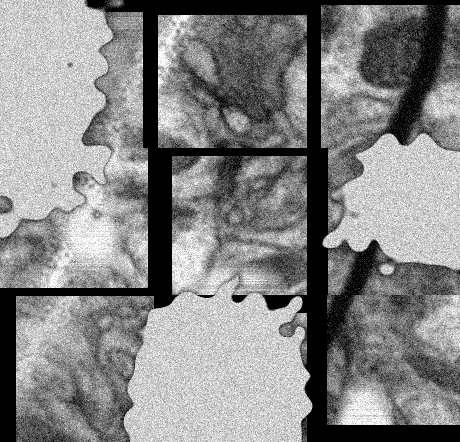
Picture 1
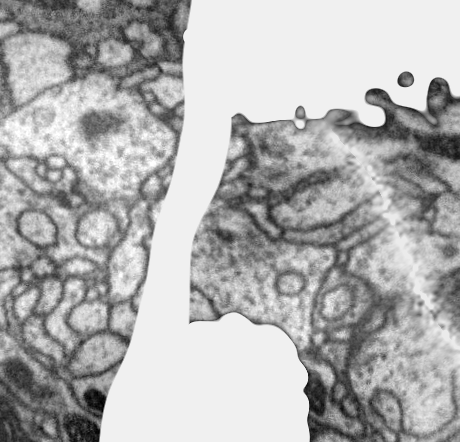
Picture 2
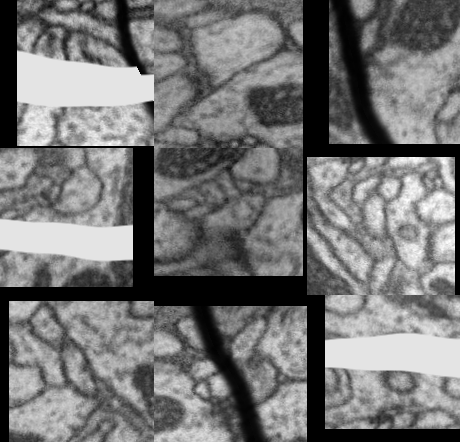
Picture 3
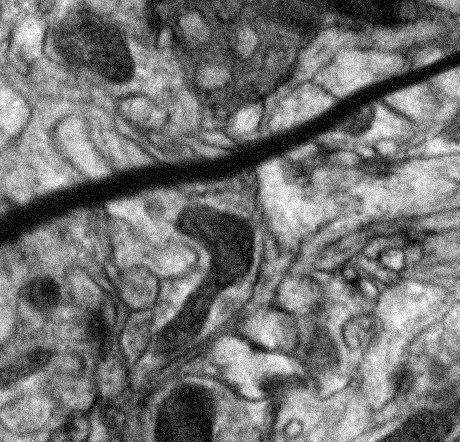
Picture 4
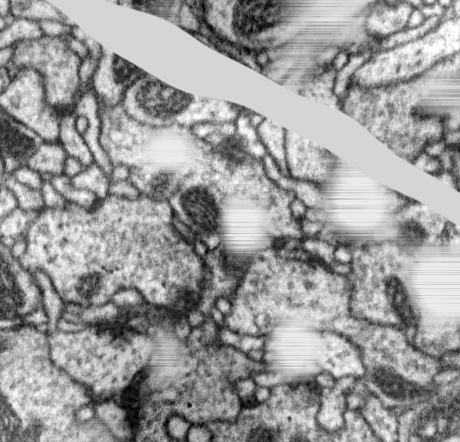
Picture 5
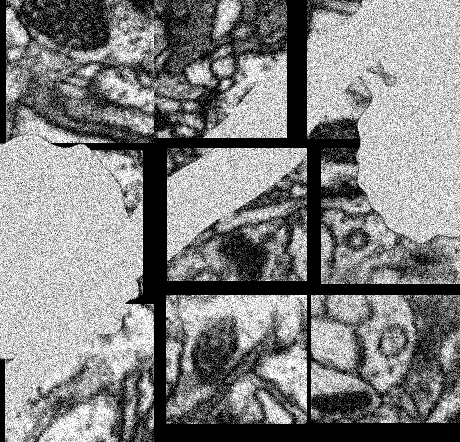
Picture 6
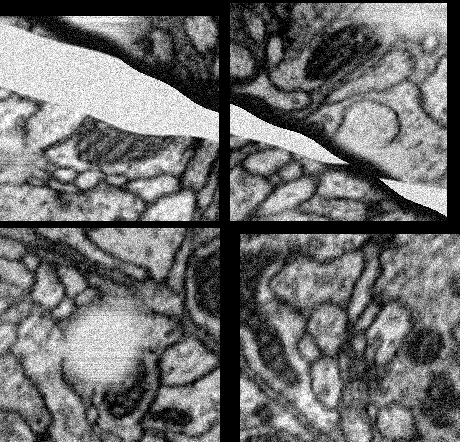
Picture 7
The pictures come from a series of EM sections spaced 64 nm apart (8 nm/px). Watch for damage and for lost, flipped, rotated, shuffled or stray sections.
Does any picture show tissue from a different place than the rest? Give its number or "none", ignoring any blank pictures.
5

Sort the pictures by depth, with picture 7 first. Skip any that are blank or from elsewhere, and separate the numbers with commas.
7, 4, 1, 6, 3, 2

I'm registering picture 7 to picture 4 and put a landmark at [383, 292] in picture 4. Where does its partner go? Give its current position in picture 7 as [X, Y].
[59, 331]

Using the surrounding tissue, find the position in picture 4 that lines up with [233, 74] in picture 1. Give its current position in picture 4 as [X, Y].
[247, 70]

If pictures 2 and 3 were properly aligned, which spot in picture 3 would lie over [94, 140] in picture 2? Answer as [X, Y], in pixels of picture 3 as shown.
[283, 120]

